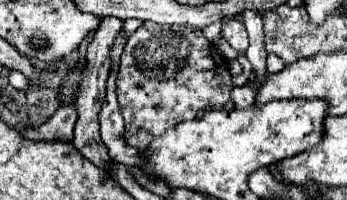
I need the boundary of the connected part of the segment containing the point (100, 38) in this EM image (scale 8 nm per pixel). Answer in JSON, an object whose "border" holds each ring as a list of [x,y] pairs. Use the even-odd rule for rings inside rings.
{"border":[[[102,18],[100,22],[100,28],[94,36],[94,40],[88,44],[88,64],[84,68],[84,76],[82,76],[82,82],[80,82],[80,92],[78,92],[78,100],[76,100],[76,112],[78,112],[78,120],[76,120],[76,126],[74,126],[74,148],[84,156],[88,158],[90,162],[94,162],[94,166],[100,166],[102,170],[110,172],[110,164],[112,164],[112,158],[108,156],[106,152],[106,146],[104,142],[100,140],[100,132],[98,132],[98,110],[102,106],[102,100],[104,100],[104,94],[106,94],[106,78],[108,78],[108,70],[110,70],[110,46],[114,44],[116,36],[118,36],[118,30],[122,30],[122,20],[118,18]]]}

